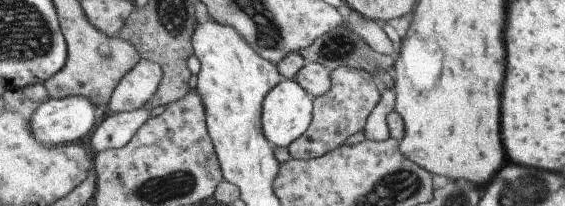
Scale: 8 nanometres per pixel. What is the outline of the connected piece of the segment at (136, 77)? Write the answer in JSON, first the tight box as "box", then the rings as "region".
{"box":[111,59,165,112],"region":[[[141,59],[112,94],[111,112],[131,112],[144,108],[162,87],[164,76],[165,71],[160,63]]]}

